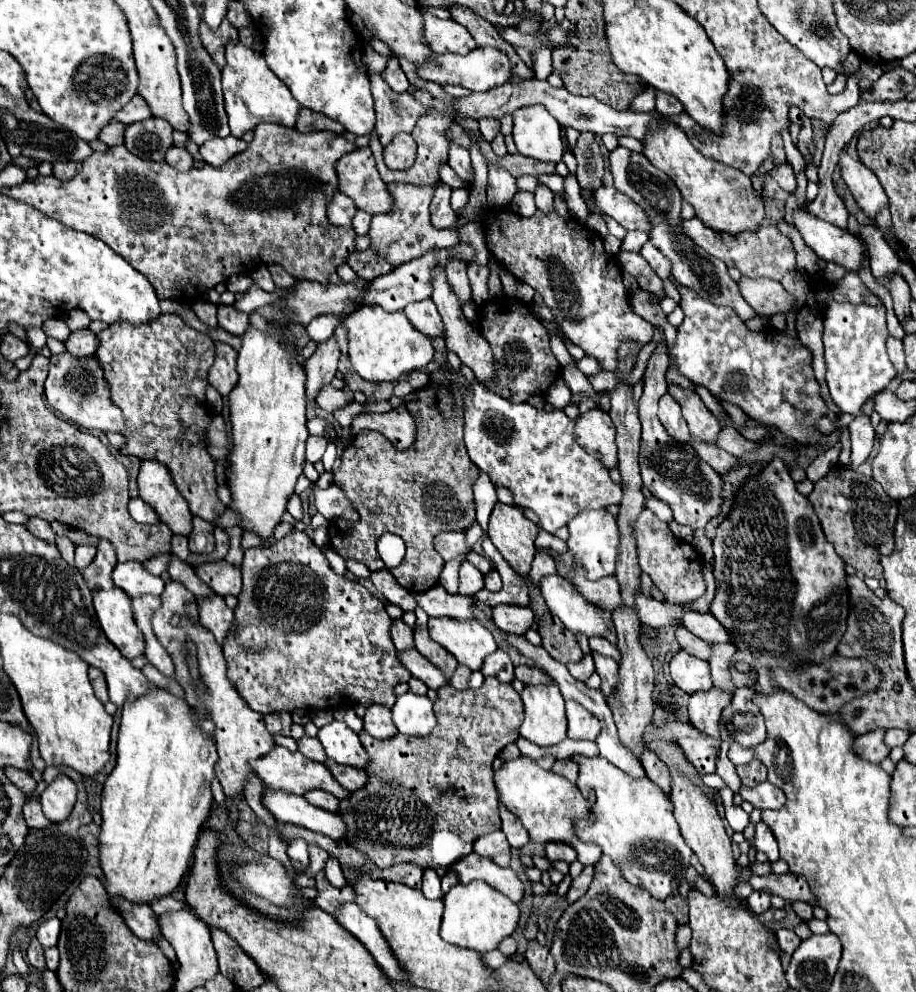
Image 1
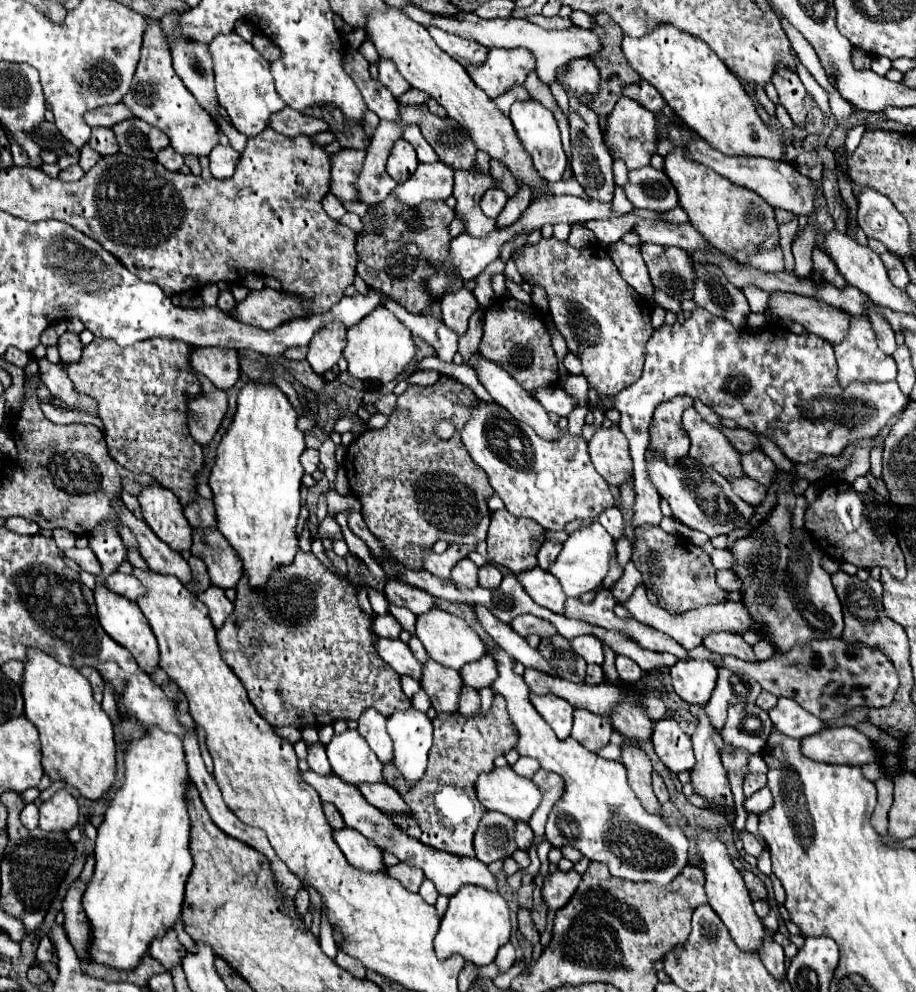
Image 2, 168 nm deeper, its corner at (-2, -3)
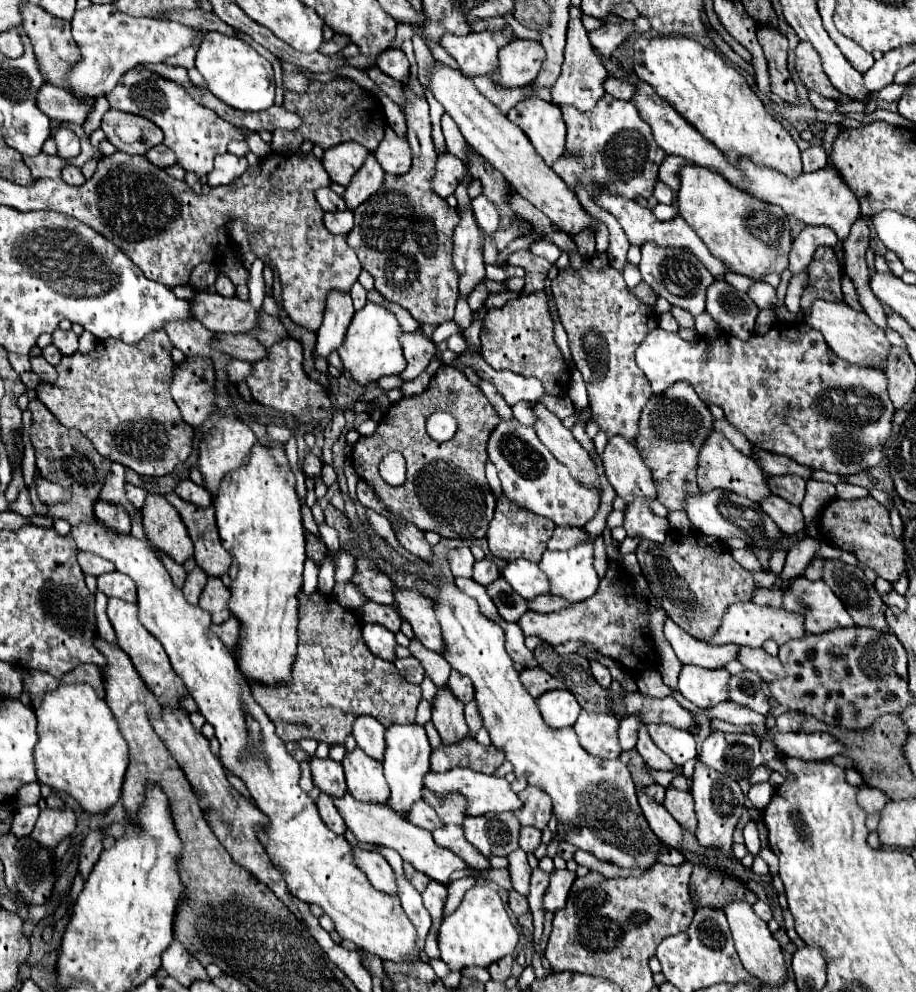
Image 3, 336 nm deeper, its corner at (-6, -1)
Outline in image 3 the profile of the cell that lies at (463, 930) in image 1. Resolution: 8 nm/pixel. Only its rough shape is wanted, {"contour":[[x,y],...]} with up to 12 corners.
{"contour":[[471,887],[439,929],[451,971],[515,951],[497,891]]}

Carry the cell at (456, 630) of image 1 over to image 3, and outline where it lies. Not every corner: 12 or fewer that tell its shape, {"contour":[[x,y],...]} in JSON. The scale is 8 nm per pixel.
{"contour":[[397,587],[395,605],[427,649],[443,653],[435,603]]}

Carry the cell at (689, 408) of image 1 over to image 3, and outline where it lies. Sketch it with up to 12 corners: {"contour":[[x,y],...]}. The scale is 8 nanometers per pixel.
{"contour":[[711,431],[699,451],[697,483],[759,503],[765,473]]}

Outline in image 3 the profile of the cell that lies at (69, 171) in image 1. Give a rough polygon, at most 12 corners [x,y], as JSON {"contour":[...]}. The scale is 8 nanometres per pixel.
{"contour":[[69,165],[63,169],[63,179],[71,185],[85,181],[81,167]]}

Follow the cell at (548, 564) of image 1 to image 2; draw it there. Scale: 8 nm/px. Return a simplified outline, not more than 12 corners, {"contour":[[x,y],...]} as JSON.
{"contour":[[547,539],[537,555],[539,567],[547,567],[557,559],[561,541]]}

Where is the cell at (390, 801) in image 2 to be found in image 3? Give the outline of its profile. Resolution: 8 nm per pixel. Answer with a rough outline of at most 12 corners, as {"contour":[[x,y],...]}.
{"contour":[[417,801],[407,815],[409,823],[435,831],[441,827],[437,813]]}

